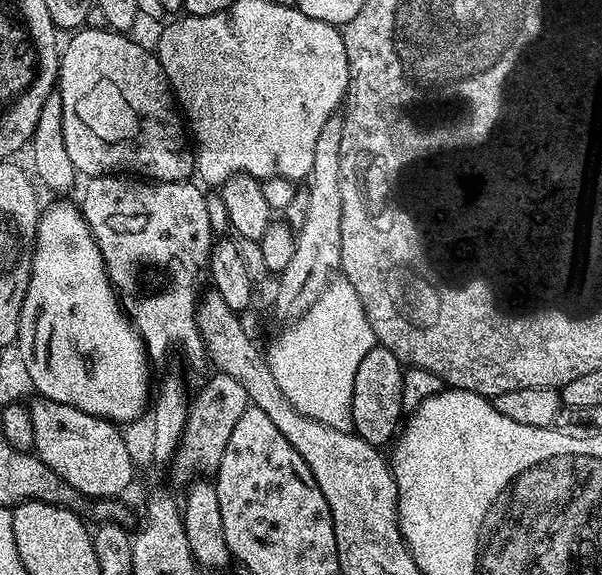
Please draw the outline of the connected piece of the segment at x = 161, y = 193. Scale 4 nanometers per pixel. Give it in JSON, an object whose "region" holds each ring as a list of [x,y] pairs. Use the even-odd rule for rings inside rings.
{"region":[[[116,173],[102,174],[99,178],[89,178],[86,183],[85,195],[82,196],[81,202],[79,201],[79,209],[84,214],[85,223],[91,228],[91,232],[99,244],[99,252],[105,261],[109,278],[113,281],[113,288],[119,295],[121,308],[128,314],[129,321],[137,327],[137,333],[141,335],[141,341],[145,343],[145,353],[149,355],[150,359],[157,360],[157,358],[167,357],[172,346],[178,346],[189,358],[202,357],[205,354],[205,341],[201,338],[201,333],[197,327],[197,304],[199,301],[197,281],[201,278],[201,272],[203,276],[203,267],[209,261],[209,254],[213,251],[215,241],[212,219],[208,215],[207,204],[205,203],[206,191],[193,180],[154,182],[152,180],[138,180],[133,176],[118,176]]]}

